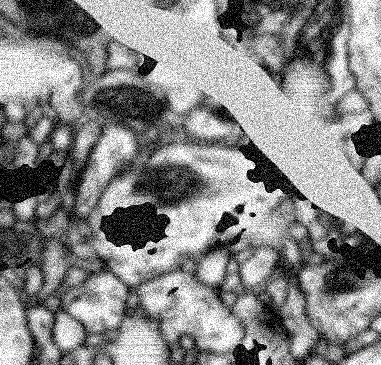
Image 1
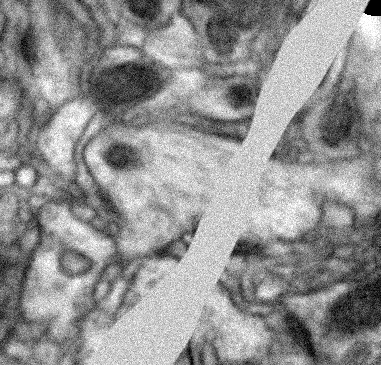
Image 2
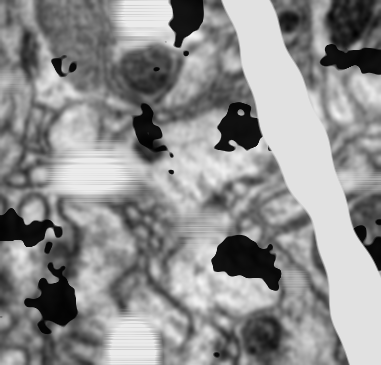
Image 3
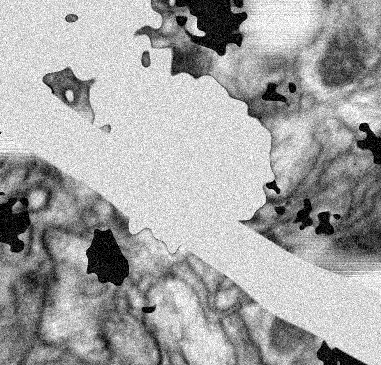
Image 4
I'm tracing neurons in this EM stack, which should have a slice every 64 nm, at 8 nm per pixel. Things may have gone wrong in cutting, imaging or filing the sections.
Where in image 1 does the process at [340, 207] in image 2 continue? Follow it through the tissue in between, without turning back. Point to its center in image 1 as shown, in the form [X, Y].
[305, 208]

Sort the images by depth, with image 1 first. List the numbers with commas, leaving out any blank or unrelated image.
1, 2, 4, 3

